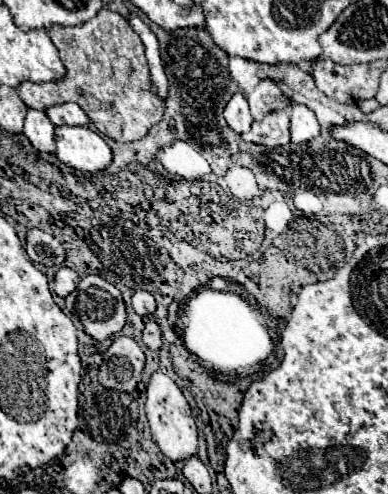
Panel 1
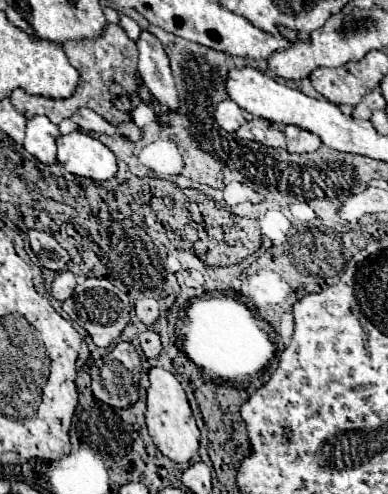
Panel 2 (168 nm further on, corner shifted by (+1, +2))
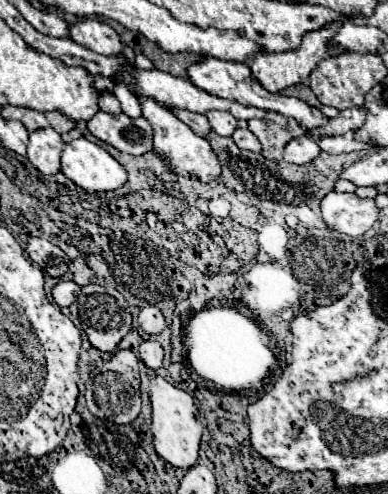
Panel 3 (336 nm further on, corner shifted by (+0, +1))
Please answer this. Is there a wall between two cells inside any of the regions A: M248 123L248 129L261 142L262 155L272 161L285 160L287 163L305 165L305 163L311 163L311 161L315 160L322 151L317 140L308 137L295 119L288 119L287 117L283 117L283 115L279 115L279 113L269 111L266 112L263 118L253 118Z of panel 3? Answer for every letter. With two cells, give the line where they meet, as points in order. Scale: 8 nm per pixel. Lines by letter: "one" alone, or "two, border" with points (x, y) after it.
A: two, border (304, 134), (295, 136), (283, 148), (282, 159)

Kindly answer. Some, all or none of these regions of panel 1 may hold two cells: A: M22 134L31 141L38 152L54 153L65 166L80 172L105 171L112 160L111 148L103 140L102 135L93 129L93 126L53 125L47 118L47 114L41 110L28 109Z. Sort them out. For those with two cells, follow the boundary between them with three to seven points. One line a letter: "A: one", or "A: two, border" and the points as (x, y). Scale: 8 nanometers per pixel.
A: two, border (54, 125), (54, 139), (54, 153)

